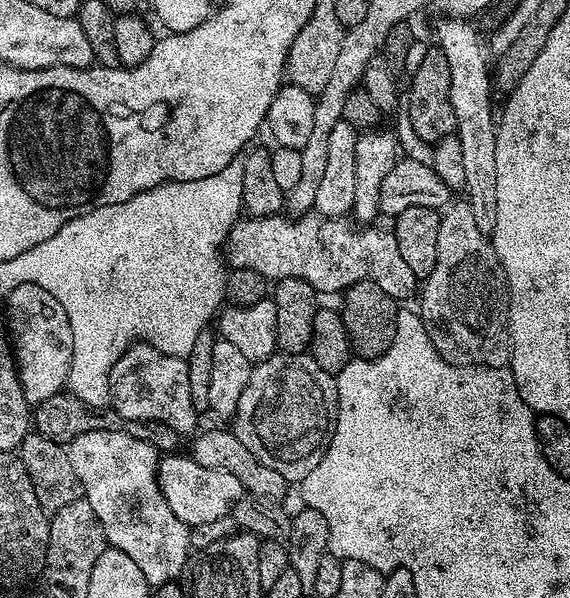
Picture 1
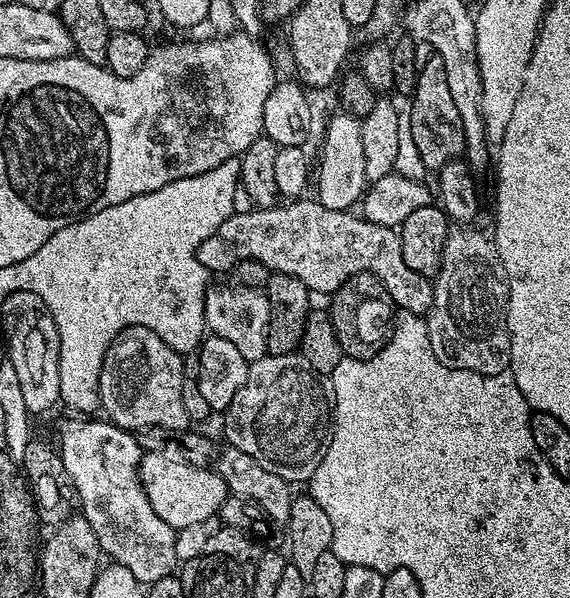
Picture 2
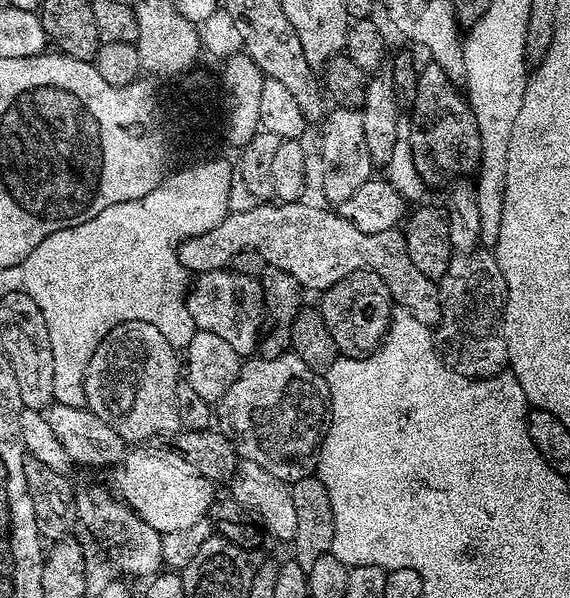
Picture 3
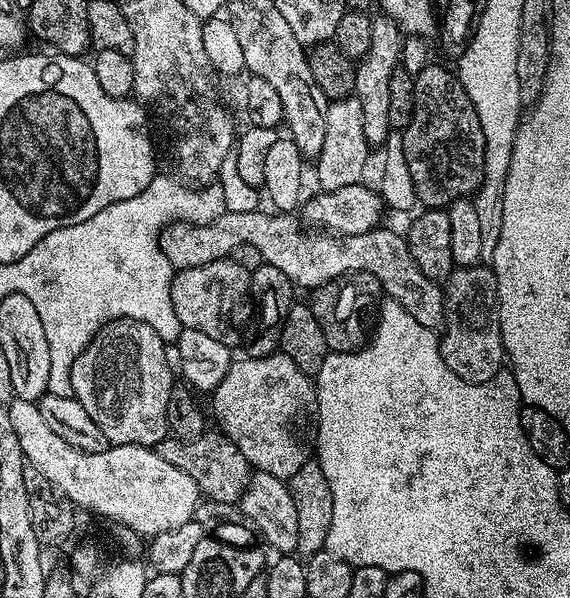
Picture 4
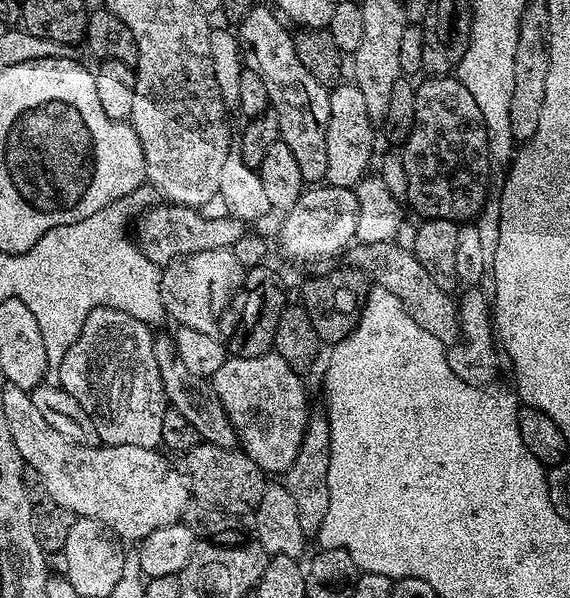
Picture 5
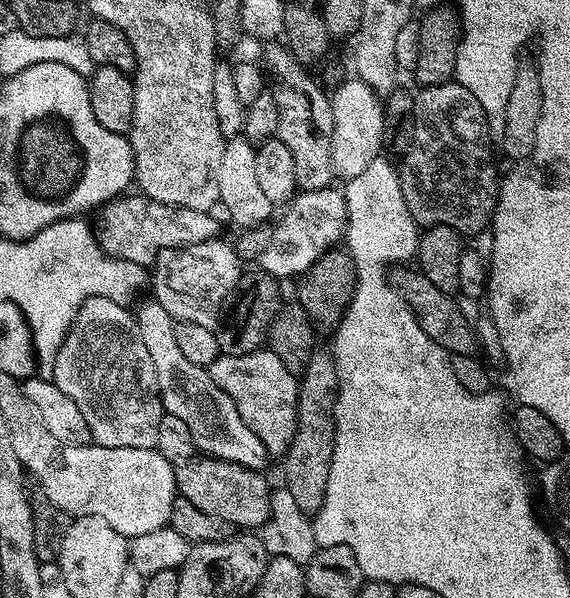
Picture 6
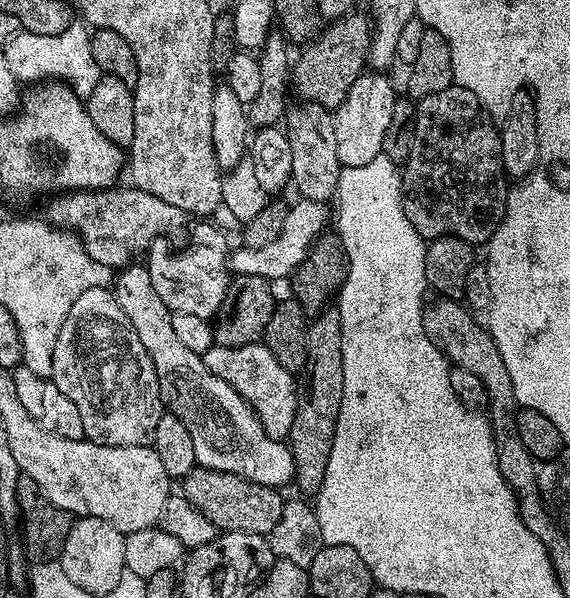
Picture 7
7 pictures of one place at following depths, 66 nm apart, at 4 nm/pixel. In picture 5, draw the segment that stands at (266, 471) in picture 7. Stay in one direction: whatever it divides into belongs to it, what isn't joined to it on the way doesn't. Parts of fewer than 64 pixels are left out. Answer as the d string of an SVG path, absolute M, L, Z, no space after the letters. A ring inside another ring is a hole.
M157 335L154 339L154 358L158 358L158 370L164 387L164 399L178 414L183 414L190 426L194 426L197 437L205 444L236 448L238 441L232 423L228 421L226 410L213 390L211 383L205 377L193 374L178 358L173 337Z

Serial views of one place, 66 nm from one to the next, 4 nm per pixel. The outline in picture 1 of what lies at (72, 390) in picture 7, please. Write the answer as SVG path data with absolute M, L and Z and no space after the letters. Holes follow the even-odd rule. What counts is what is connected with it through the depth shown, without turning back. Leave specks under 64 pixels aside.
M137 343L118 358L118 362L110 370L109 398L112 411L119 414L121 421L153 420L170 426L181 434L197 431L198 413L194 398L190 398L190 370L187 359L163 356L150 344Z

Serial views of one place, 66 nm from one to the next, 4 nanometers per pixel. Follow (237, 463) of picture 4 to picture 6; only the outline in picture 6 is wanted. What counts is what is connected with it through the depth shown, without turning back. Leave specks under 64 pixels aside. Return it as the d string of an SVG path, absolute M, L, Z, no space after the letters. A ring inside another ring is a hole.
M201 455L176 468L176 491L183 499L194 502L194 506L198 506L202 514L210 514L236 530L256 530L268 520L270 498L273 494L273 489L268 488L268 480L263 476L264 474L263 471L254 468L238 466L234 462L215 460L212 456Z

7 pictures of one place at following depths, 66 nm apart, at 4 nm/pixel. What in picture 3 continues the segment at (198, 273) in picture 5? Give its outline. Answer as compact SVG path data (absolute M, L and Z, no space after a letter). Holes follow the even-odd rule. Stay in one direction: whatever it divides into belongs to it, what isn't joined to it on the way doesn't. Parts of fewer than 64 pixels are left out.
M223 268L213 272L199 273L191 281L190 287L187 289L186 303L192 323L199 331L218 334L218 338L223 338L225 342L230 342L230 346L234 346L234 350L242 358L251 357L257 351L262 335L262 321L264 318L264 290L260 287L257 277L243 276Z

